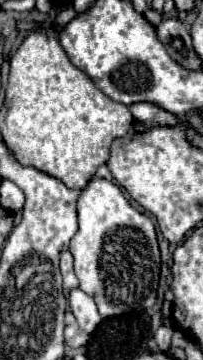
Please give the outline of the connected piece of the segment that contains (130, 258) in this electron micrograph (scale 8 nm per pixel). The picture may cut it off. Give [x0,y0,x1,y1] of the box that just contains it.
[71,177,159,317]

